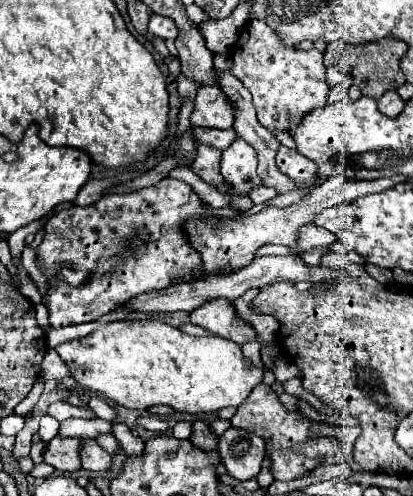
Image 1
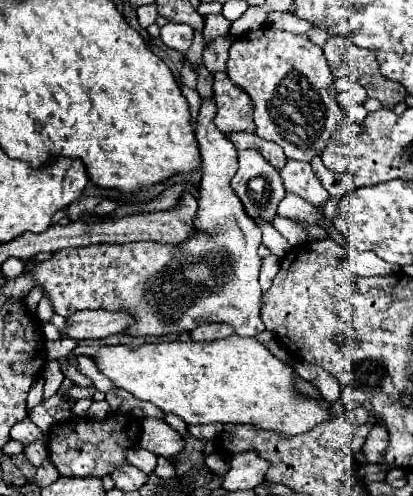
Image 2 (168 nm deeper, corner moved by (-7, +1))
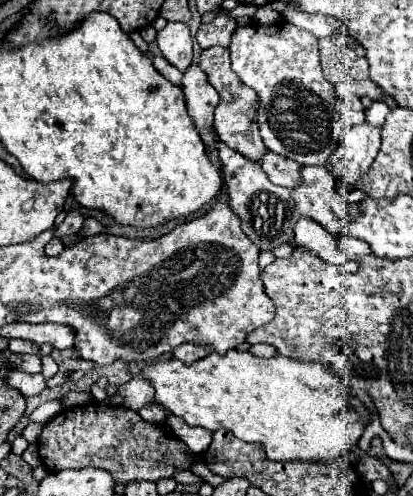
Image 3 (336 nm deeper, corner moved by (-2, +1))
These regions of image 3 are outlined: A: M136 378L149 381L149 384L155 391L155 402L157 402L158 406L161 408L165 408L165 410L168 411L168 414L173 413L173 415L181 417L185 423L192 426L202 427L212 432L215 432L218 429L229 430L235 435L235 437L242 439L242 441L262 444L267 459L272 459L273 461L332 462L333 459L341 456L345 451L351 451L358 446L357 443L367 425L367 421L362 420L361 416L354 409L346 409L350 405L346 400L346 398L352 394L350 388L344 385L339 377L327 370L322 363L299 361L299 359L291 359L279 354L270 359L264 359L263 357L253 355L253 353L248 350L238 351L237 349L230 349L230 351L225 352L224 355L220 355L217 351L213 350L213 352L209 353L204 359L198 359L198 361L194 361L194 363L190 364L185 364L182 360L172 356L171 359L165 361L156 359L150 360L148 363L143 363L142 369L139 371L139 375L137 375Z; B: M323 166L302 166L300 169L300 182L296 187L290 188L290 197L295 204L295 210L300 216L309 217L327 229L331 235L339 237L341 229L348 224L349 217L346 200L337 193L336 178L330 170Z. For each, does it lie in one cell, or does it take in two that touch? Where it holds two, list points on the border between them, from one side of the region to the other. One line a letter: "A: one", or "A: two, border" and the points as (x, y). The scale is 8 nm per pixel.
A: one
B: one

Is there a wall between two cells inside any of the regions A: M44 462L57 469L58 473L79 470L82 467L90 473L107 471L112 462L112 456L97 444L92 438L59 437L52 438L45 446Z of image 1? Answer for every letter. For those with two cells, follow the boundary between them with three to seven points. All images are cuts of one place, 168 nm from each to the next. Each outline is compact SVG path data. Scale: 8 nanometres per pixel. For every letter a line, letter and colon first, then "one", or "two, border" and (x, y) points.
A: two, border (80, 439), (79, 458), (82, 466)

